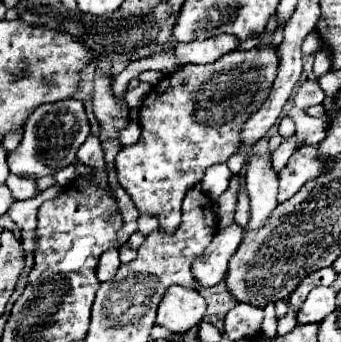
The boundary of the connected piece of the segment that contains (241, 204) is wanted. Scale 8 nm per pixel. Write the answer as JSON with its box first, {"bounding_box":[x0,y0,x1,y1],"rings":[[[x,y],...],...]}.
{"bounding_box":[235,192,249,228],"rings":[[[241,192],[235,208],[235,222],[245,228],[247,220],[249,220],[249,198],[247,198],[247,192]]]}

